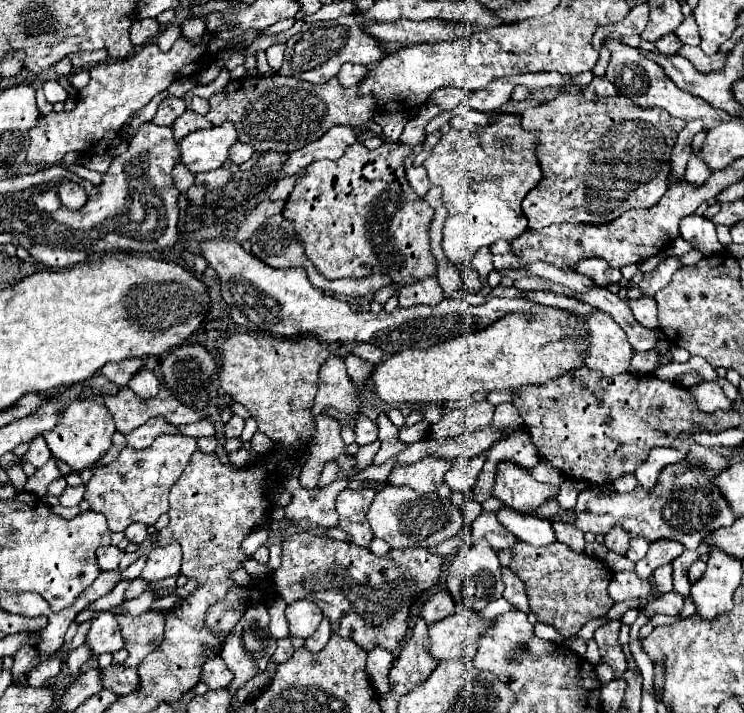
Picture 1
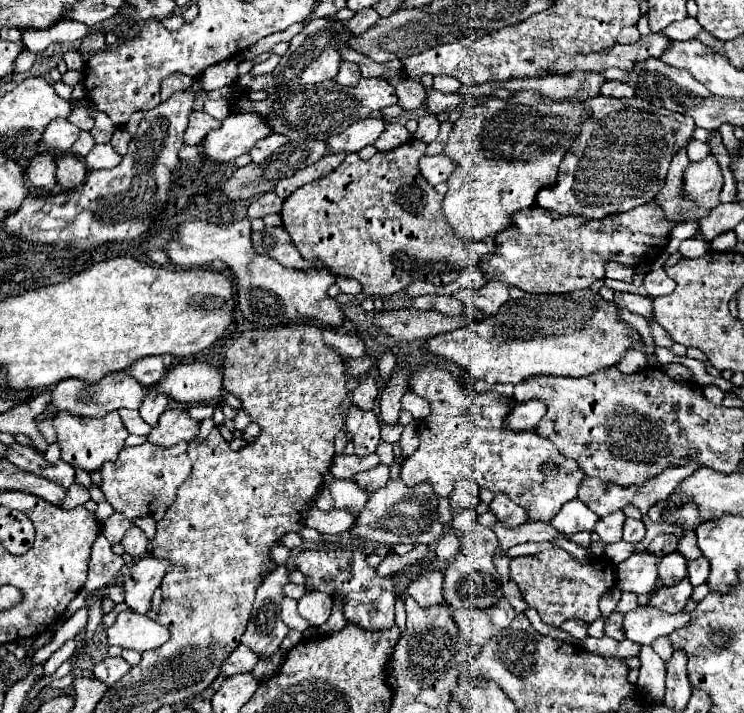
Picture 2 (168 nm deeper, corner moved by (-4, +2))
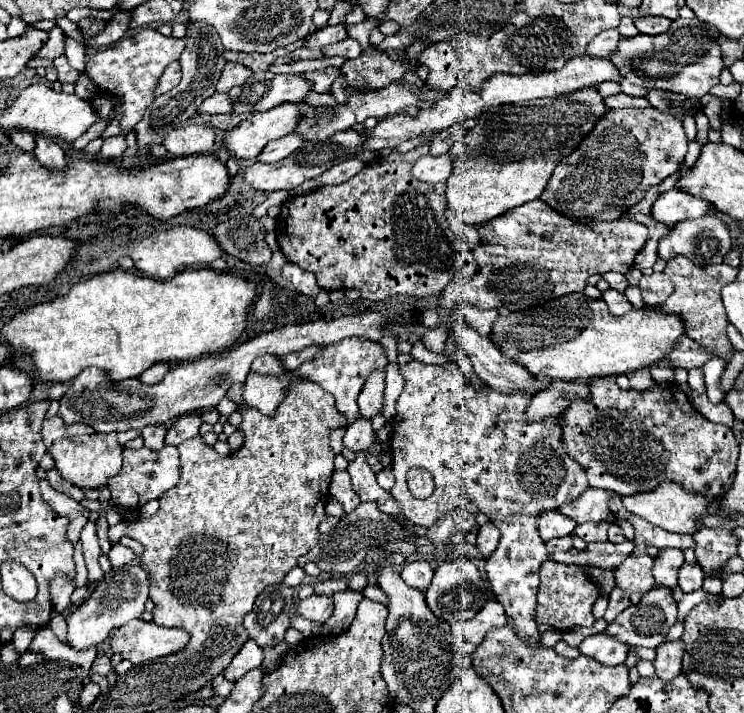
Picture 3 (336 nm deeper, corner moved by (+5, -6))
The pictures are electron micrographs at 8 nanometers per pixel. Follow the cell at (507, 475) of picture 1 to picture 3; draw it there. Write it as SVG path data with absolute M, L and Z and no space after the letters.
M487 521L485 525L479 527L479 537L477 537L477 547L483 557L489 557L499 543L499 529L495 527L493 521Z

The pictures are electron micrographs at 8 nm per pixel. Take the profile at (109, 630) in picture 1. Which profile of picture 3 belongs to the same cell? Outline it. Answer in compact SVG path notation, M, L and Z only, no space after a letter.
M143 619L129 621L109 637L111 651L119 653L133 665L175 653L177 649L183 649L187 641L189 637L185 631L159 627L157 623L147 623Z

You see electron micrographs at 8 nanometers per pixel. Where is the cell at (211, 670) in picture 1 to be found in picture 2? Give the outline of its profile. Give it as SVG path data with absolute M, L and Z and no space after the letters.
M238 645L238 649L224 661L222 673L226 673L228 677L232 677L236 673L248 673L248 671L252 671L256 667L258 661L260 659L256 657L256 653L250 647Z

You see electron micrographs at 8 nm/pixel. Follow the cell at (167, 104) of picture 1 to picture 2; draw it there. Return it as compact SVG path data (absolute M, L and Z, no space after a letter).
M174 73L170 77L166 77L166 81L162 81L160 85L160 95L162 95L162 101L166 101L172 93L176 91L184 91L188 89L192 83L192 77L186 77L186 75L180 75L180 73Z

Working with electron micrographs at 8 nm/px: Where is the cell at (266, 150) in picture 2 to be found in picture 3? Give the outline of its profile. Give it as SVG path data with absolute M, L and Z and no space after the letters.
M293 133L281 137L281 139L269 141L269 143L265 145L265 149L259 153L257 161L259 161L259 163L275 163L275 161L291 155L293 151L297 151L297 149L301 147L301 143L303 143L303 139L301 139L299 135L293 135Z

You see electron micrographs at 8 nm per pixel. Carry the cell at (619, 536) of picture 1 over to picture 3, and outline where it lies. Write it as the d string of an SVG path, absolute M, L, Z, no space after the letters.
M599 521L599 523L585 523L575 529L575 533L585 541L585 543L603 543L607 541L607 529L609 521Z

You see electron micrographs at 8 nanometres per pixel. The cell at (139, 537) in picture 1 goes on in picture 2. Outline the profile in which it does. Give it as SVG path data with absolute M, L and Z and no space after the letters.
M132 527L132 529L122 537L120 545L124 547L124 551L126 551L128 555L140 557L140 555L144 555L146 549L148 549L148 539L146 539L146 535L144 535L138 527Z

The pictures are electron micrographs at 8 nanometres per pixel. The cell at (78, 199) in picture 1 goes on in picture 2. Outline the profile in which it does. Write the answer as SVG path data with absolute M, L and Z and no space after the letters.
M64 153L56 157L56 179L68 191L76 189L86 179L86 165L72 153Z

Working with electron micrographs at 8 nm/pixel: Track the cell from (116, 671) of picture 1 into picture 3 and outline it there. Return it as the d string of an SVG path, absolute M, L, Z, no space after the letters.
M99 655L95 661L93 661L93 667L91 667L91 671L93 673L97 673L97 675L101 675L101 677L107 677L109 675L109 671L111 671L111 661L109 661L109 655Z

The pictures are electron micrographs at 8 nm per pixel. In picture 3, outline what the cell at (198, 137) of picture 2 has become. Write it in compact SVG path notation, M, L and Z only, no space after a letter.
M187 123L183 127L173 129L163 141L163 147L173 157L207 153L213 145L215 145L215 131L211 127L197 125L197 123Z

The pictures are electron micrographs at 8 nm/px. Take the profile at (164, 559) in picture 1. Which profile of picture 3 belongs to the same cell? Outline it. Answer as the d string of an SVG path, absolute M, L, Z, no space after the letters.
M127 565L121 569L113 569L103 577L103 581L97 585L97 589L89 599L67 615L67 643L73 645L75 649L87 649L91 645L105 641L113 629L125 625L127 621L141 619L147 599L149 599L149 583L147 573L141 569L141 565Z

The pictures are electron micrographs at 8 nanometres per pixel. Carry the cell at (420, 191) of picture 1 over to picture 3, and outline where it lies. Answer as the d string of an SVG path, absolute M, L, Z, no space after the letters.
M447 153L441 155L441 157L425 155L425 157L421 157L421 159L413 165L413 169L411 169L411 173L413 173L417 179L421 179L421 181L425 181L425 183L431 183L431 185L445 183L445 181L449 179L451 171L453 171L453 163L451 163L451 157L449 157Z

